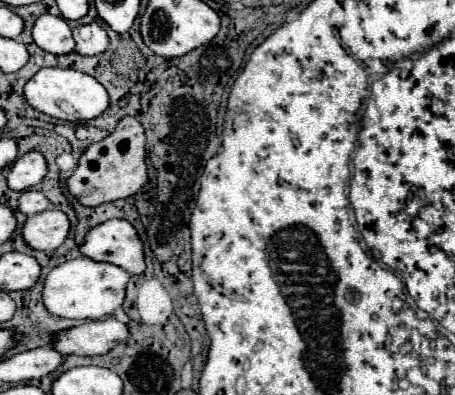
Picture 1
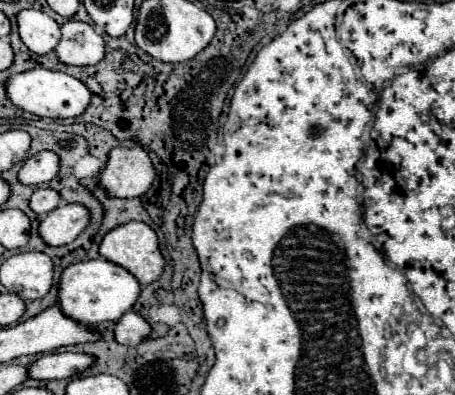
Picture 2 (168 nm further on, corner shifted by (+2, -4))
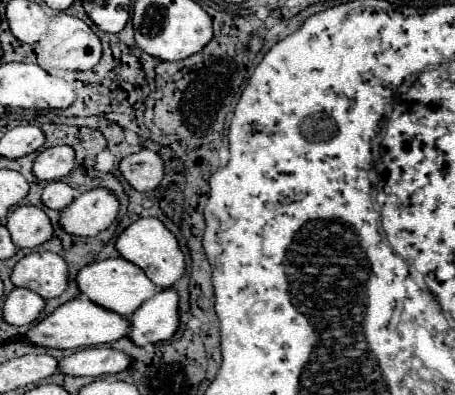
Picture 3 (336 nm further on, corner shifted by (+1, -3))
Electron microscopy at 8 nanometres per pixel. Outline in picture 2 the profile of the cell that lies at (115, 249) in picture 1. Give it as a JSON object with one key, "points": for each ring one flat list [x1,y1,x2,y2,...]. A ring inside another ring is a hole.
{"points":[[130,221,130,223,118,225,112,231,108,231,104,235,98,251,104,259,108,259,108,261,124,267,126,271,130,271,138,279,140,285,150,285,152,281,156,281,162,273,162,267,164,267,164,257,158,249,156,233,146,223,140,223,140,221]]}

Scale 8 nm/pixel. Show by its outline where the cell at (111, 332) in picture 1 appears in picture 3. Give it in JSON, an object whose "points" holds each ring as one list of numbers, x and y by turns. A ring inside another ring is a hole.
{"points":[[175,288,159,290,129,320,129,338,137,346,171,340,179,328,179,292]]}

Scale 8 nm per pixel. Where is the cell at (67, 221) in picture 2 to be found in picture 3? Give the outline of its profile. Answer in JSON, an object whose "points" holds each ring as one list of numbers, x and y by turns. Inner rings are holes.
{"points":[[93,188,79,194,61,212,61,224,67,234,97,236,115,222,117,212,117,196,107,188]]}

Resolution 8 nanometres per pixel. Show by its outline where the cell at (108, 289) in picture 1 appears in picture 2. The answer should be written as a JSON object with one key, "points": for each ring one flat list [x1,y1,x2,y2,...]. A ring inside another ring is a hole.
{"points":[[92,259,68,265,60,273,58,301,60,311,80,325,94,325,100,321,118,321,126,311,132,309,140,293,140,283,132,273,106,259]]}

